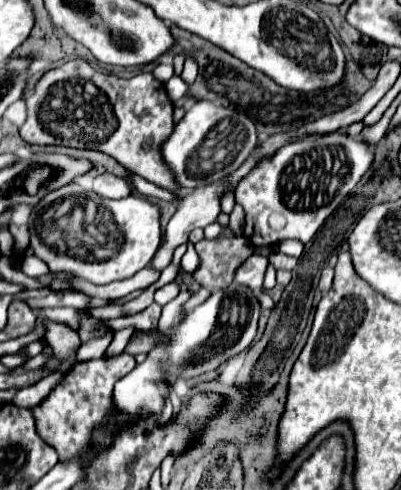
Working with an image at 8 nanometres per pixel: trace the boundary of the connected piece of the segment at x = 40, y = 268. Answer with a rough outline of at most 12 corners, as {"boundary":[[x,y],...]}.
{"boundary":[[34,255],[23,258],[21,270],[30,277],[50,272]]}

